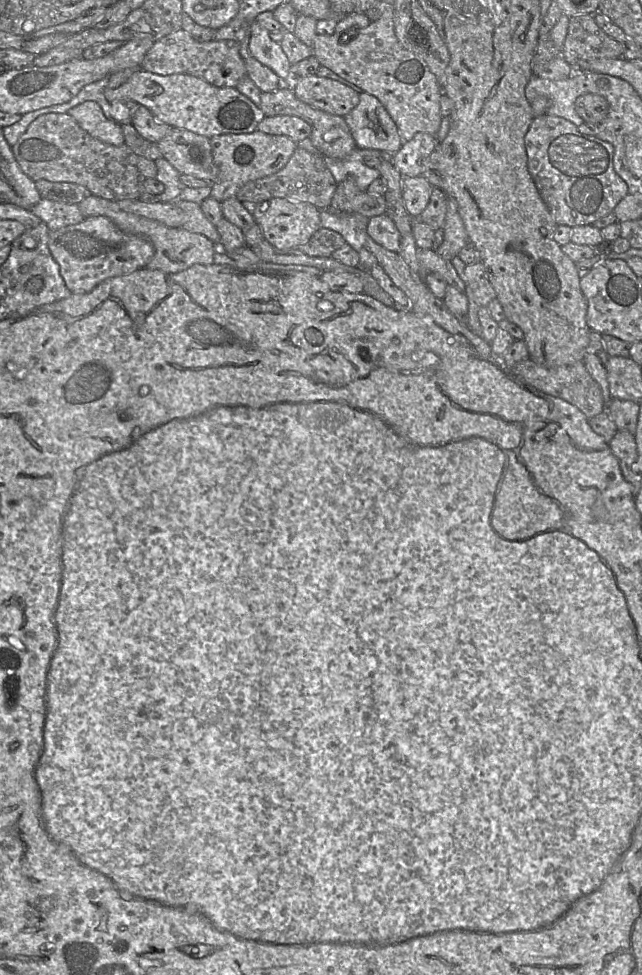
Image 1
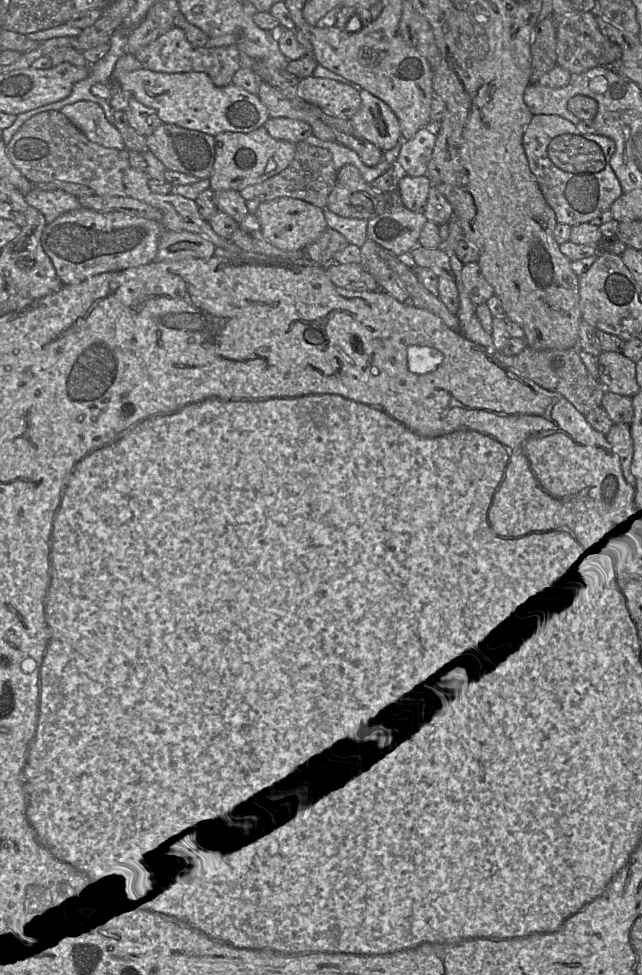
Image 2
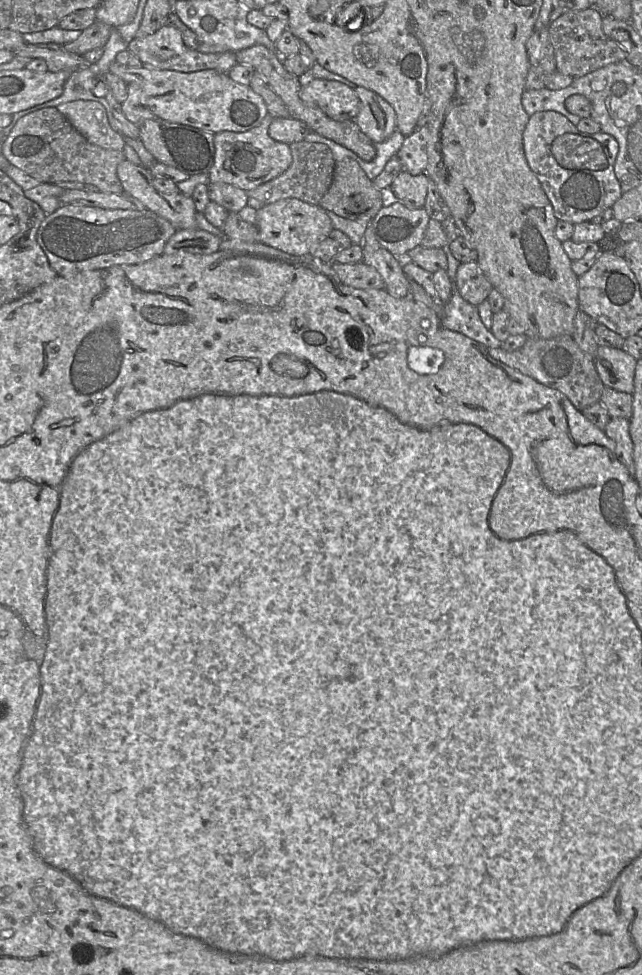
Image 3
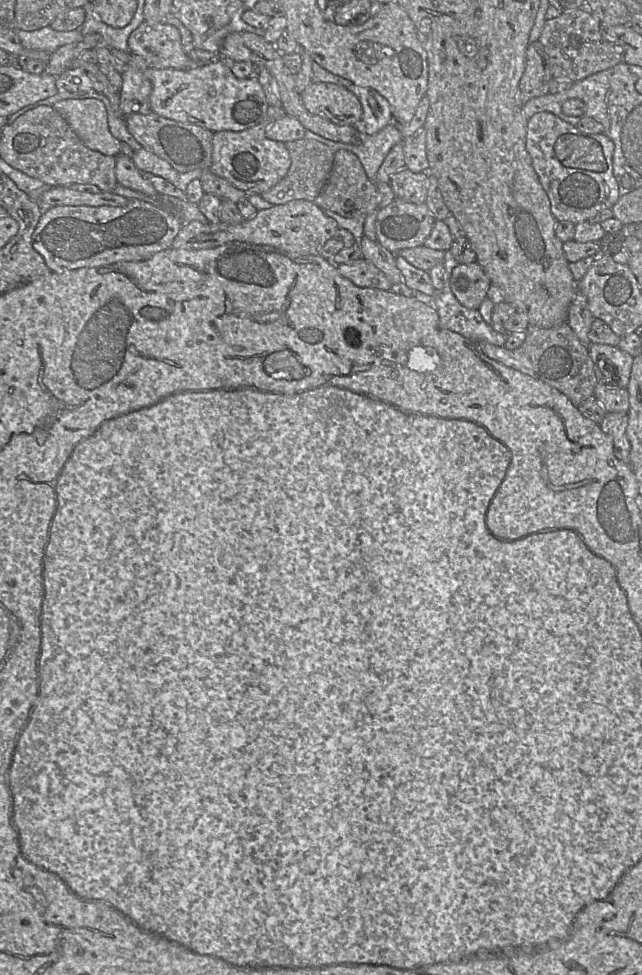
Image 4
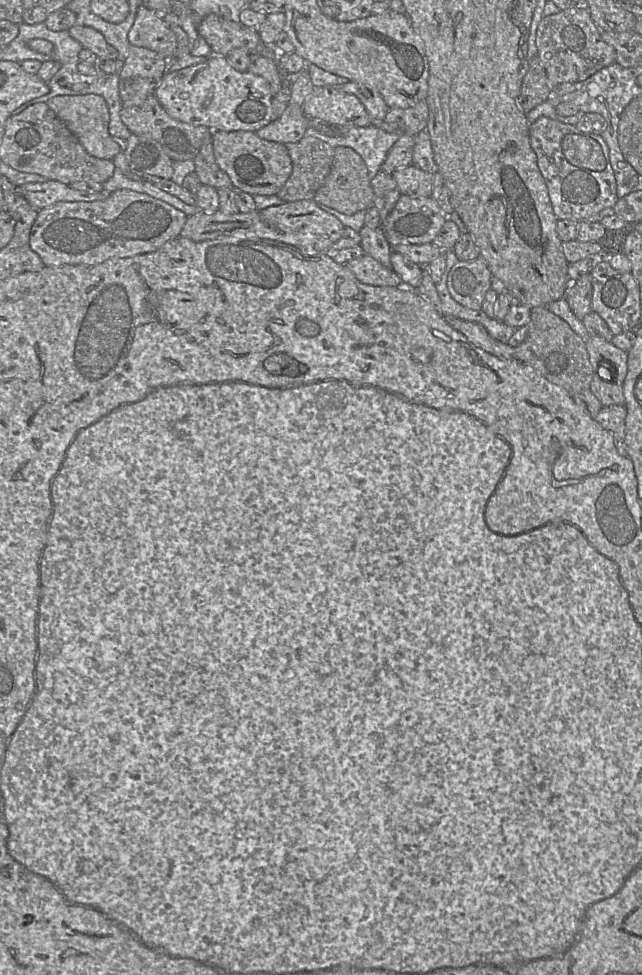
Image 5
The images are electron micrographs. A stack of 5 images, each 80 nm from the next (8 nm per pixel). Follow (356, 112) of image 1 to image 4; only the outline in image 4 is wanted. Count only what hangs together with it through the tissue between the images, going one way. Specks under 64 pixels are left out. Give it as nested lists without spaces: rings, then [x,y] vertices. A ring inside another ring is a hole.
[[[355,84],[346,88],[359,99],[362,105],[362,118],[356,126],[358,132],[375,134],[393,122],[389,102],[376,90]]]

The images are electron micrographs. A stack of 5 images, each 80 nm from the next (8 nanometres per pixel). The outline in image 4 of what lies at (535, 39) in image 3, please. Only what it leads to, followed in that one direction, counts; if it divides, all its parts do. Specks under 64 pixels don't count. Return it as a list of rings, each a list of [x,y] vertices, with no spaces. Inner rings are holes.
[[[539,41],[529,43],[526,50],[526,67],[519,83],[522,104],[549,93],[553,79],[541,43]]]

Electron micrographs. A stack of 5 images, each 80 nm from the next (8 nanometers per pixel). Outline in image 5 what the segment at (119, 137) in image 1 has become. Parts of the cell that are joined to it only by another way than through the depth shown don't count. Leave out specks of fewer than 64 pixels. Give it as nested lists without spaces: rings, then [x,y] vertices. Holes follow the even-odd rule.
[[[96,94],[79,96],[55,96],[46,103],[78,138],[85,150],[96,158],[112,160],[122,151],[109,134],[110,114],[106,100]]]

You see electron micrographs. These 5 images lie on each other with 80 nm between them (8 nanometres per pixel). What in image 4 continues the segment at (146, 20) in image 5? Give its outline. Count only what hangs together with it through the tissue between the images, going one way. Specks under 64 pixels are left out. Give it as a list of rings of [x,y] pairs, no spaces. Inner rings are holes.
[[[144,20],[128,38],[129,52],[143,57],[148,67],[156,69],[186,70],[199,67],[206,63],[198,63],[184,52],[178,29],[163,22],[148,22]]]

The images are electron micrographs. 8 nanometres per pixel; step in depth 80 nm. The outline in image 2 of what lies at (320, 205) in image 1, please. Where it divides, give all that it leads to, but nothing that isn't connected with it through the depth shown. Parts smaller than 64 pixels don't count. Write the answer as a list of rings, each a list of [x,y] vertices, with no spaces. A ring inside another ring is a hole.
[[[302,141],[296,144],[294,159],[286,169],[261,183],[247,186],[240,194],[246,201],[260,203],[279,197],[292,197],[324,209],[336,183],[336,174],[332,155],[327,149]]]

